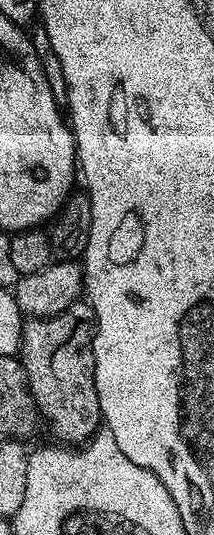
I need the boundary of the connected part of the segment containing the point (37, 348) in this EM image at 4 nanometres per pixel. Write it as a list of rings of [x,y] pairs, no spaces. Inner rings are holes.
[[[78,300],[70,308],[66,308],[66,312],[58,312],[53,318],[38,318],[35,320],[28,320],[23,323],[22,333],[20,336],[20,348],[18,351],[18,357],[21,364],[24,365],[24,374],[28,377],[28,391],[32,394],[32,403],[36,406],[39,417],[48,421],[48,426],[61,438],[61,443],[64,444],[83,444],[101,429],[102,415],[100,412],[100,401],[98,400],[98,392],[96,391],[96,361],[92,355],[92,335],[94,333],[94,327],[96,325],[96,313],[92,311],[91,301]]]

